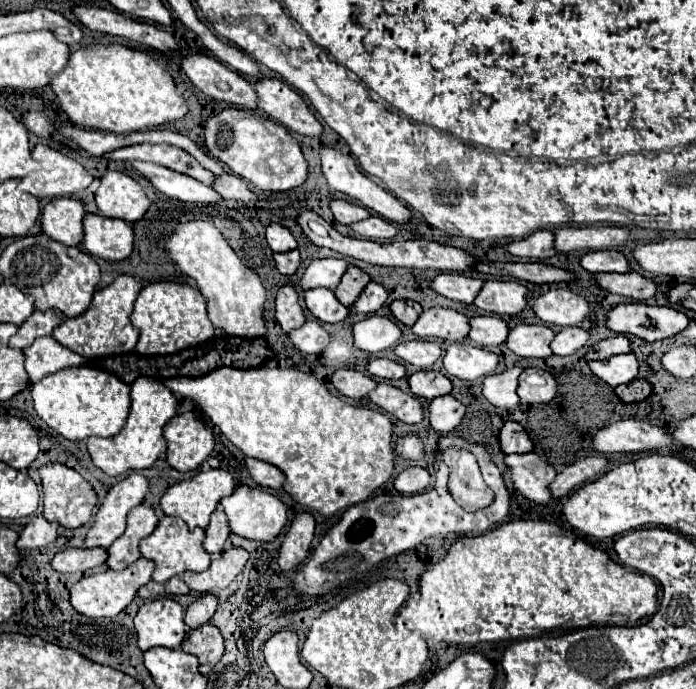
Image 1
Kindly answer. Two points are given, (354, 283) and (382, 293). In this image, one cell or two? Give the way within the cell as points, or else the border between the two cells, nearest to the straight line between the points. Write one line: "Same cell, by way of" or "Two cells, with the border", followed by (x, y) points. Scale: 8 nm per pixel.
Two cells, with the border (350, 308), (355, 304), (355, 301), (357, 301), (359, 295), (361, 295), (361, 293), (363, 292), (363, 289), (365, 289), (365, 287), (372, 280)

